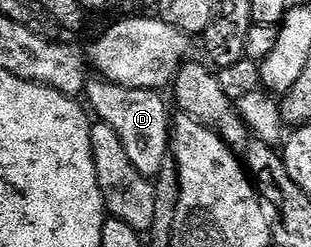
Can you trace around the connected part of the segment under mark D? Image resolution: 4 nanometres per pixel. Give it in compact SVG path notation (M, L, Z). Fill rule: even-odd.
M91 80L85 91L86 105L93 111L94 117L100 122L109 124L113 132L125 146L125 153L129 156L133 168L141 172L141 176L155 179L161 172L161 164L169 157L169 143L171 140L171 126L167 106L163 103L164 95L154 90L141 88L125 88L116 82L106 80Z

